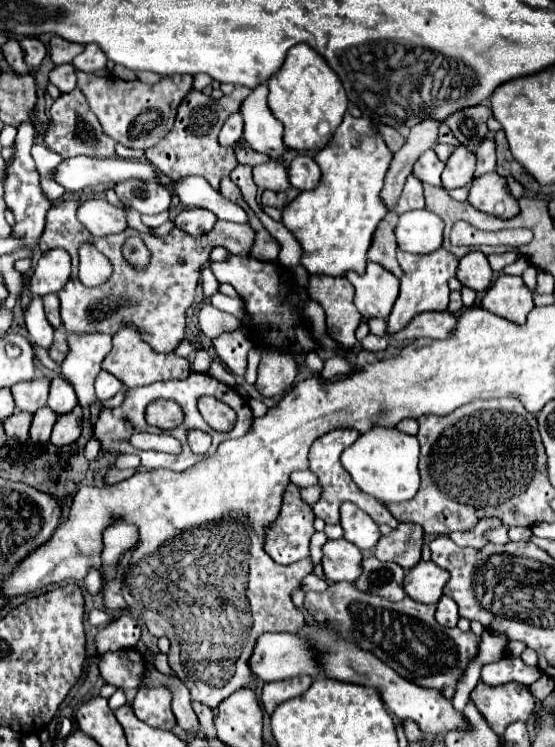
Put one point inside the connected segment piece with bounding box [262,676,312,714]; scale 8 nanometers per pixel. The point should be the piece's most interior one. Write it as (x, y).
(274, 693)

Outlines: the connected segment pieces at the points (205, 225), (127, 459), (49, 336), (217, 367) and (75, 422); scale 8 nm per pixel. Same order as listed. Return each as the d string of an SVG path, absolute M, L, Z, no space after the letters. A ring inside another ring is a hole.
M186 208L176 216L174 222L180 230L186 230L188 234L196 236L196 234L206 234L214 228L216 214L204 208Z
M120 454L118 458L116 458L116 466L119 469L126 469L126 468L140 468L140 458L136 454Z
M34 296L34 300L28 304L26 308L26 328L32 336L32 340L44 348L50 348L54 342L54 328L50 326L50 322L44 316L44 308L42 308L42 298Z
M212 362L211 368L209 370L209 375L232 388L236 385L234 375L231 372L227 371L221 362Z
M76 406L72 412L58 416L50 442L54 446L66 446L66 444L76 442L80 432L82 432L82 408Z

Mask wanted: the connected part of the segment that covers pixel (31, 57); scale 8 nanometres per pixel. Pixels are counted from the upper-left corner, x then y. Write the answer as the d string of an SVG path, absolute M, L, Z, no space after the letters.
M22 38L22 40L20 40L20 46L22 46L22 50L24 50L24 60L26 60L26 64L28 64L30 68L38 70L40 64L42 64L42 60L44 60L44 56L46 56L44 44L42 44L38 38Z

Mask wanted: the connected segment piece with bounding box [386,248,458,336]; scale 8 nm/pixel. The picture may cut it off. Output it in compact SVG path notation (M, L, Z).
M438 248L434 254L426 254L426 256L416 256L416 254L408 254L398 250L398 262L404 270L404 276L400 278L400 296L394 302L394 308L388 316L388 334L396 334L402 330L402 326L406 326L414 316L428 312L428 310L446 310L448 308L448 296L450 296L450 288L448 288L448 280L452 276L456 276L456 268L458 268L458 260L444 248Z

